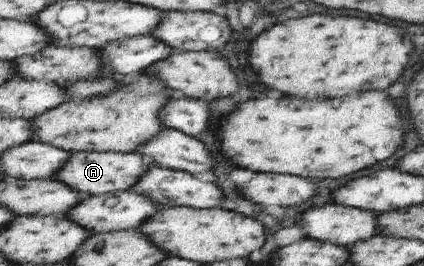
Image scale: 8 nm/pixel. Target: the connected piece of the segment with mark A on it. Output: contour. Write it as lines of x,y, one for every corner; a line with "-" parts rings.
79,151
66,162
66,165
59,169
54,178
66,183
67,186
85,195
102,195
110,192
129,191
139,180
149,172
151,160
141,153
133,151
126,153
121,151

